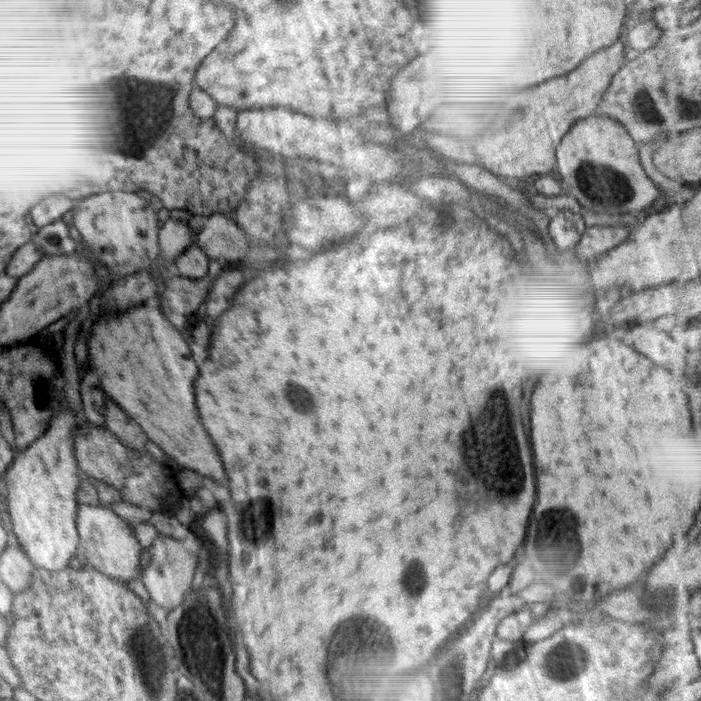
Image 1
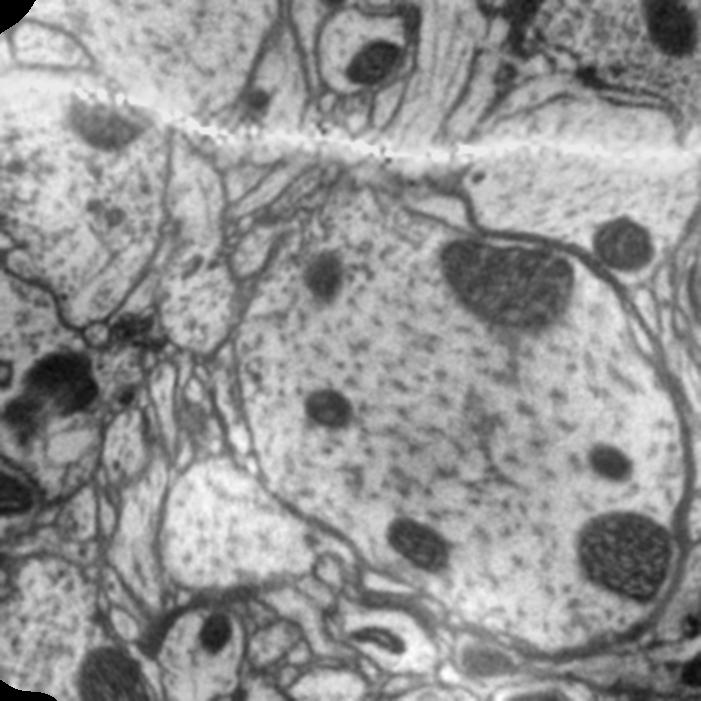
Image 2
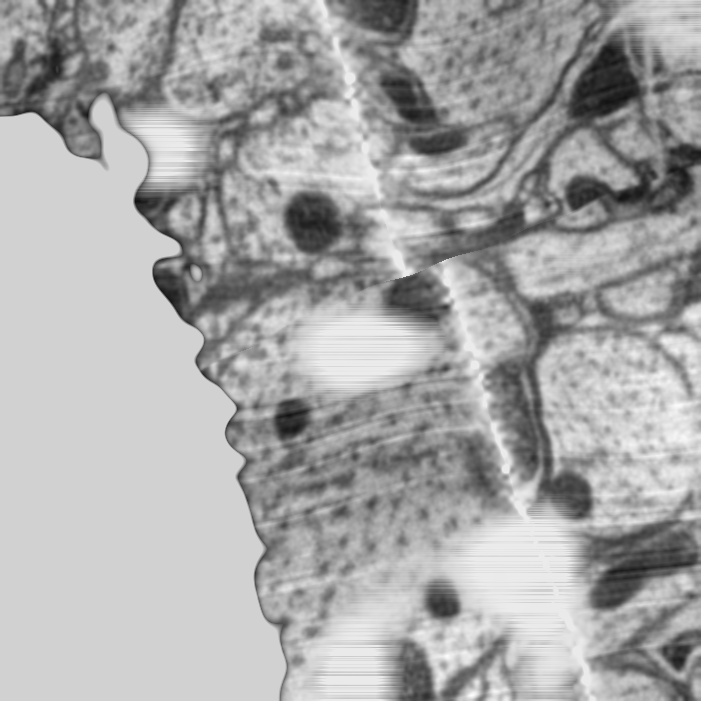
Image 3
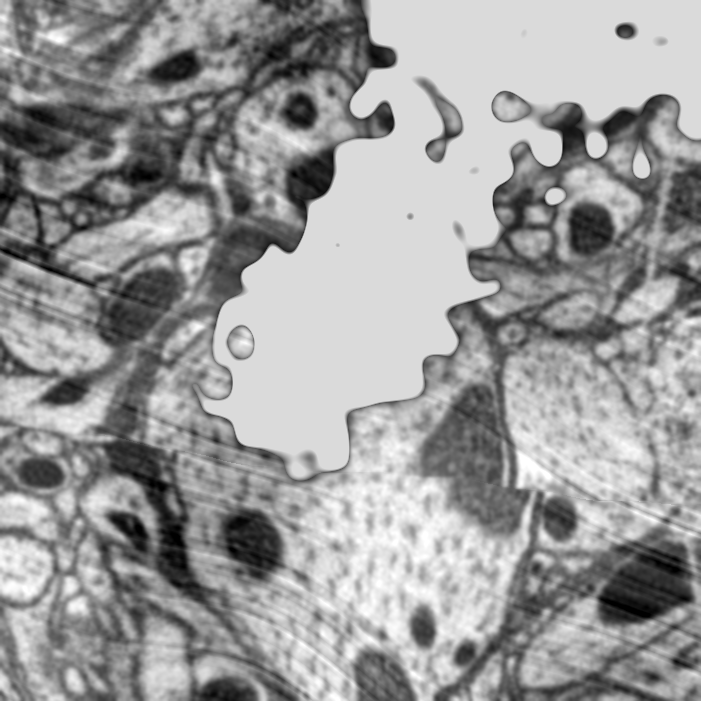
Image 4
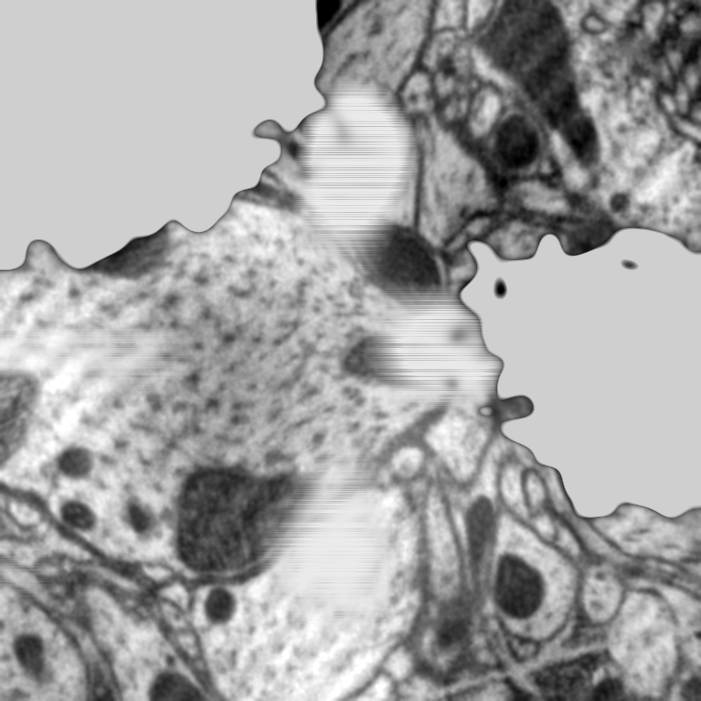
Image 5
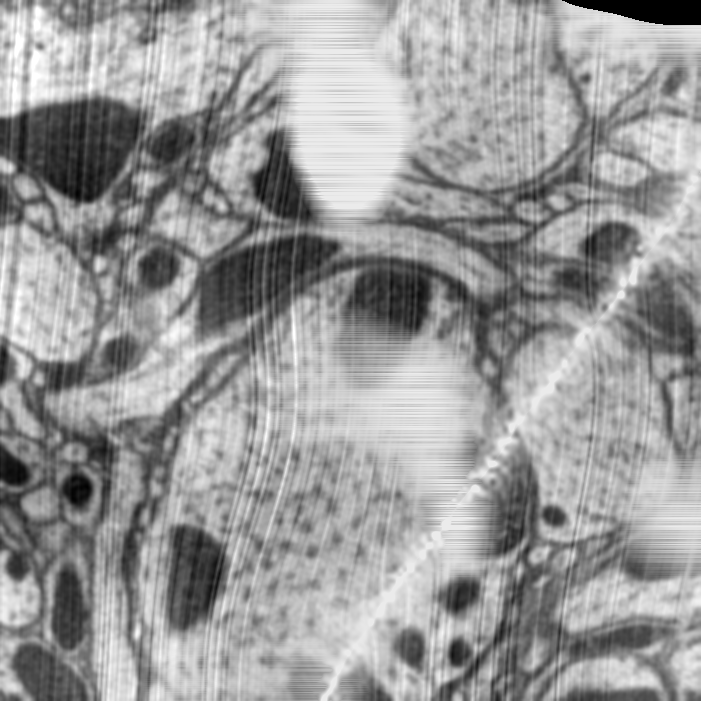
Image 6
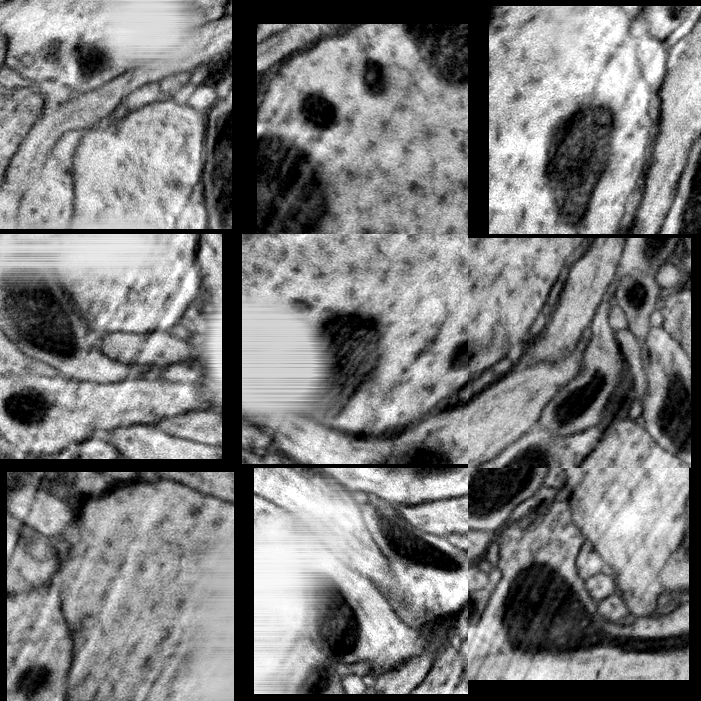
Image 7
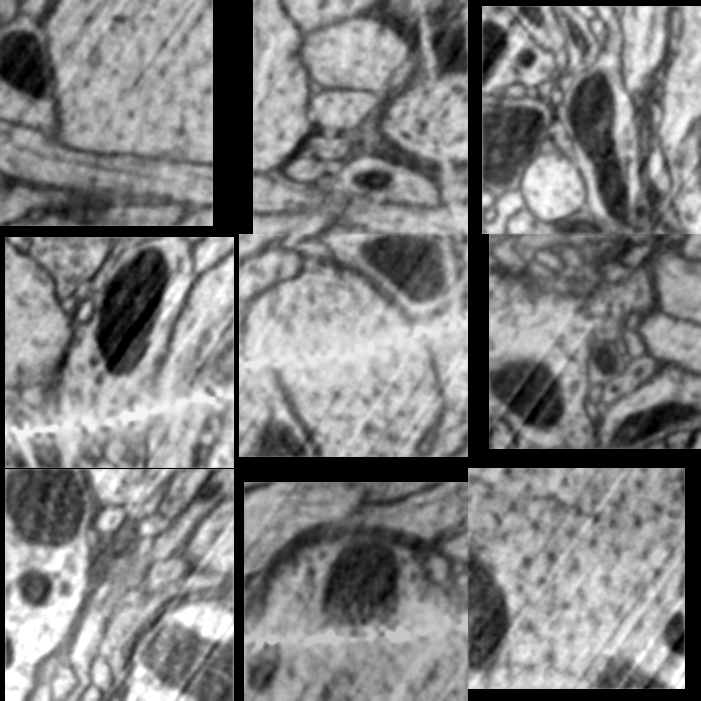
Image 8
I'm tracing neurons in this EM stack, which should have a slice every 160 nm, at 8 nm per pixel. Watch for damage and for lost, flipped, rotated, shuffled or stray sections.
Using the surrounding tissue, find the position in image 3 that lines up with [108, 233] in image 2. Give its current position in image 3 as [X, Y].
[274, 62]

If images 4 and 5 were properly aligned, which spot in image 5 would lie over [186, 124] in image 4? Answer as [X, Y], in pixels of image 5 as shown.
[526, 180]

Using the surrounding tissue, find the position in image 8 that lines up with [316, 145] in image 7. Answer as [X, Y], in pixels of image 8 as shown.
[29, 549]

